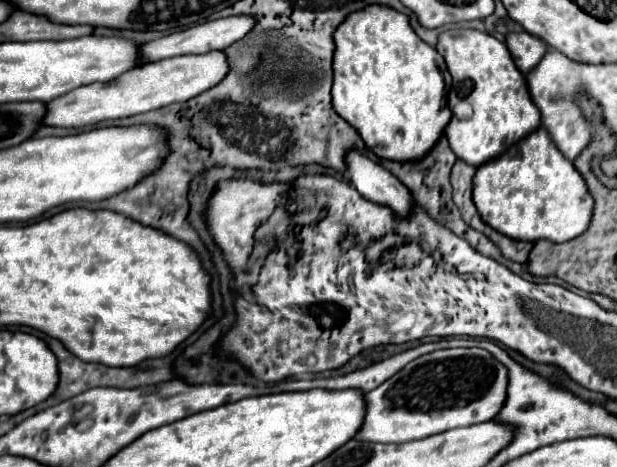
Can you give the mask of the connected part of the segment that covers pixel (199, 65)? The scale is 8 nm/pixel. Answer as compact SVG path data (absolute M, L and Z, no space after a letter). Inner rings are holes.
M211 50L205 54L187 54L187 56L175 56L175 58L151 62L151 64L133 68L131 72L125 72L117 80L111 80L105 84L95 82L89 86L81 86L71 90L65 96L59 96L57 100L51 100L47 104L45 124L63 126L63 128L83 128L103 120L127 118L127 116L143 114L175 102L187 102L191 100L191 96L199 96L199 92L207 92L207 88L213 88L215 84L219 84L229 70L231 66L223 50Z

